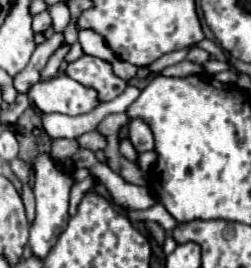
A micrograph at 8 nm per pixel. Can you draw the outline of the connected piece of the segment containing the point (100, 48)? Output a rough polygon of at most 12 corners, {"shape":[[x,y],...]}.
{"shape":[[80,30],[84,54],[112,62],[116,54],[94,30]]}

